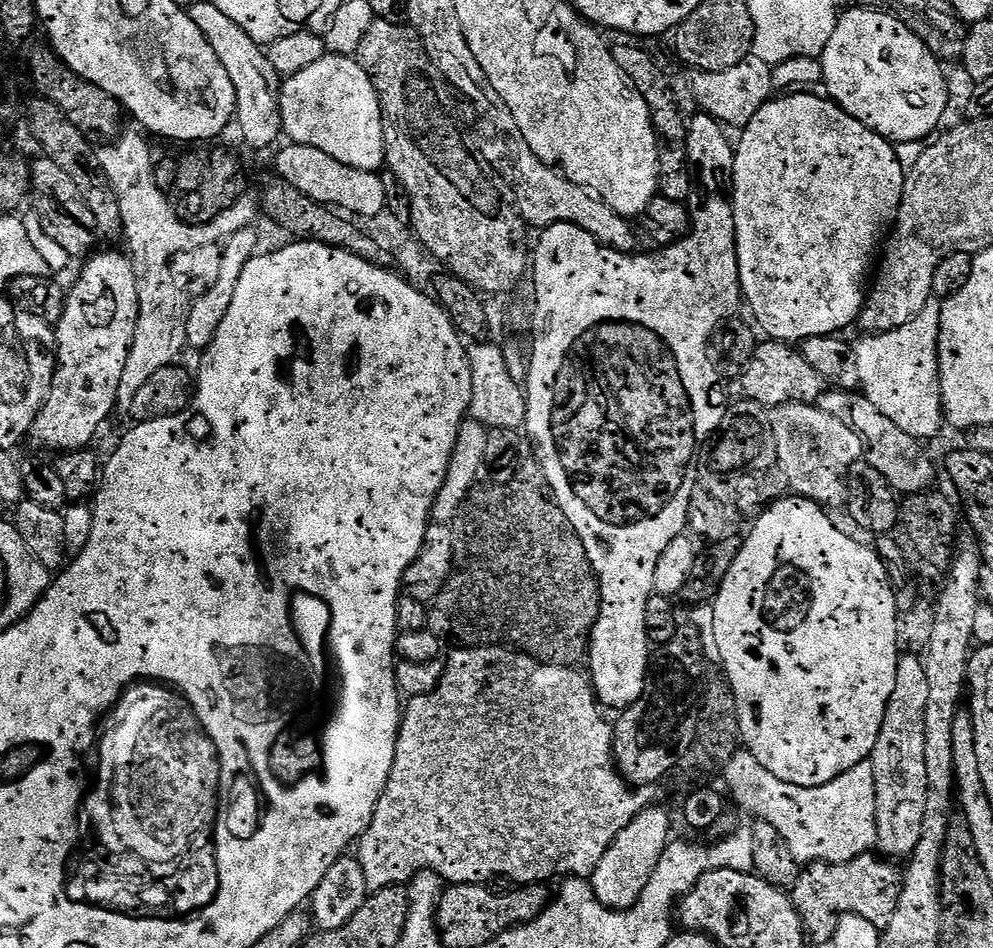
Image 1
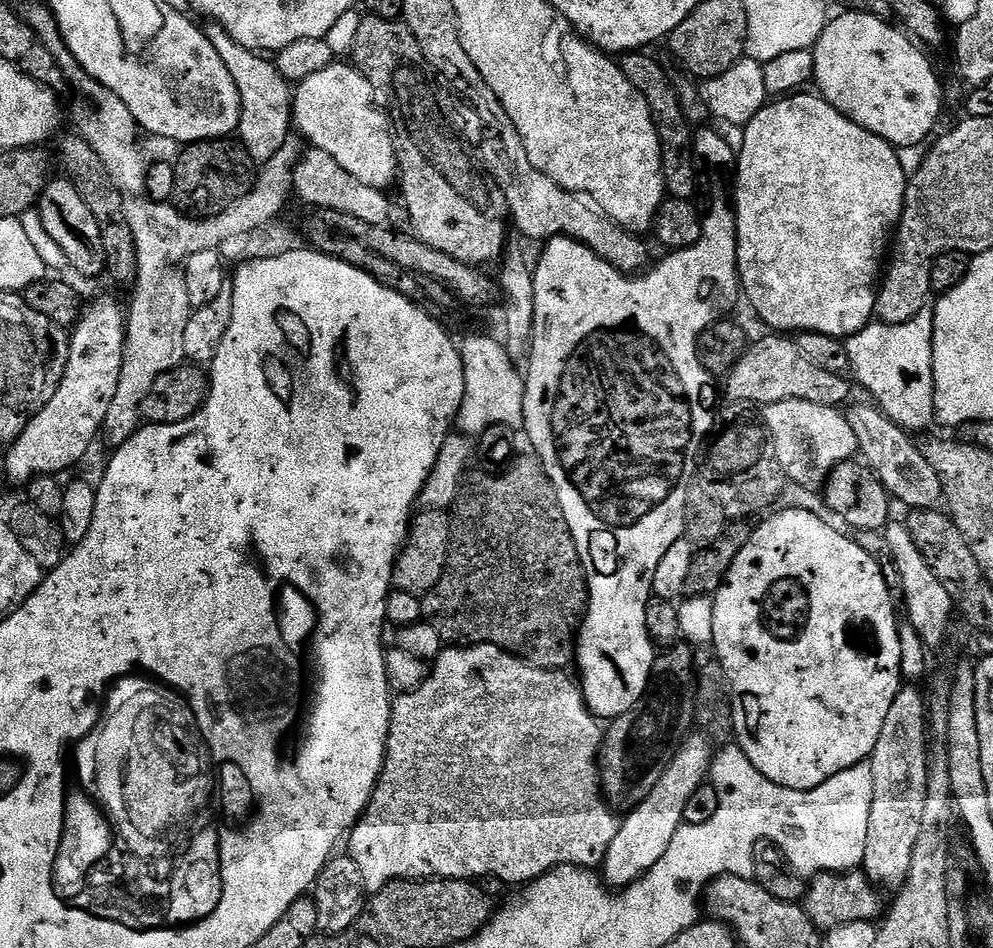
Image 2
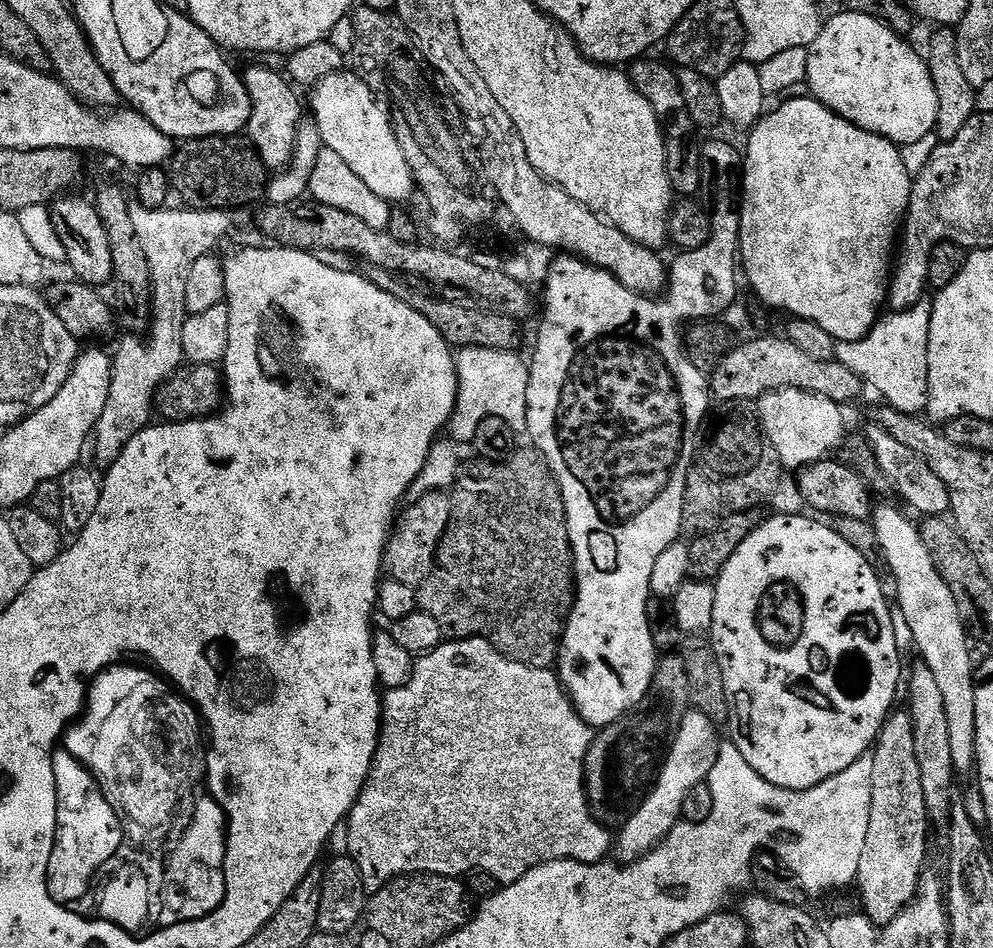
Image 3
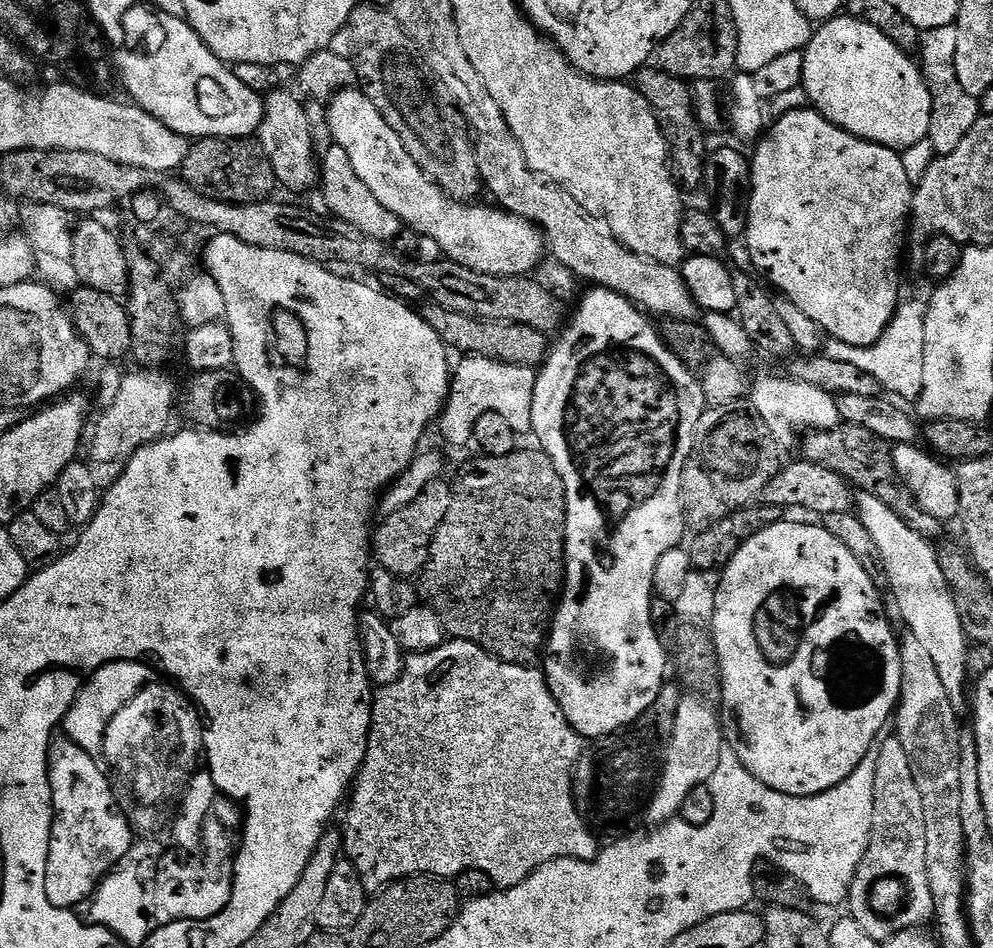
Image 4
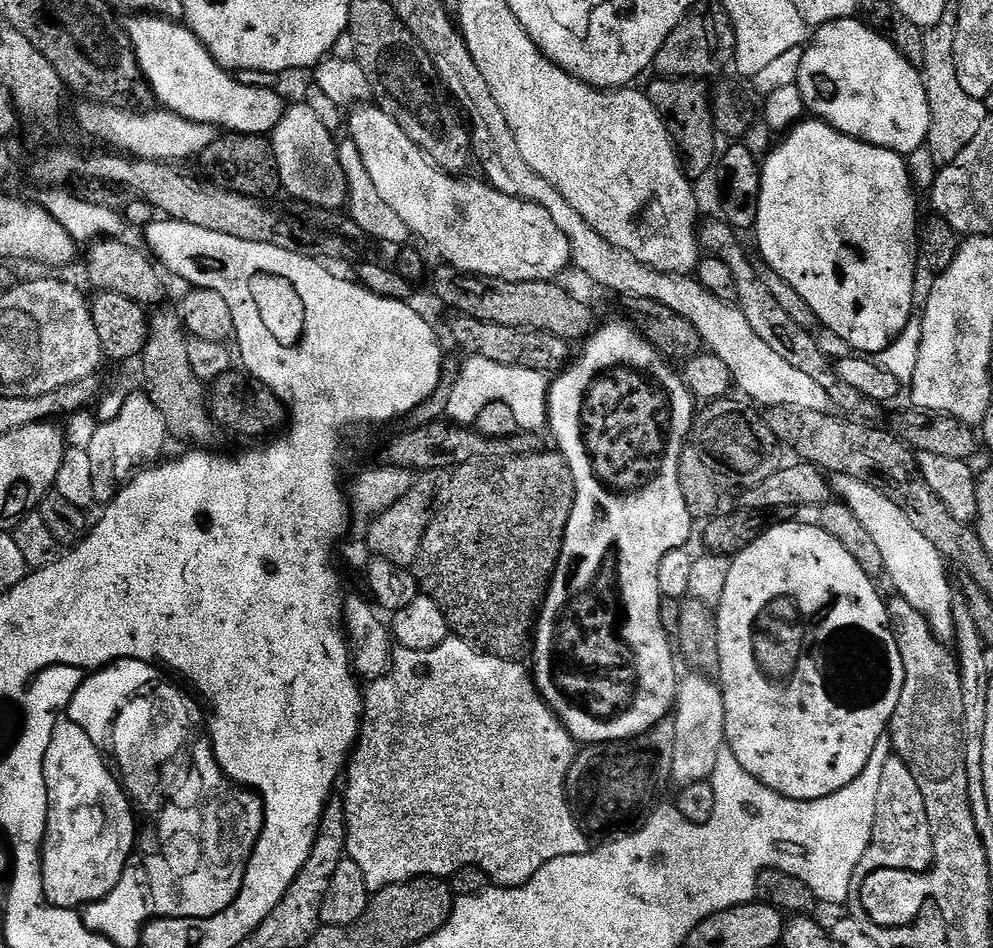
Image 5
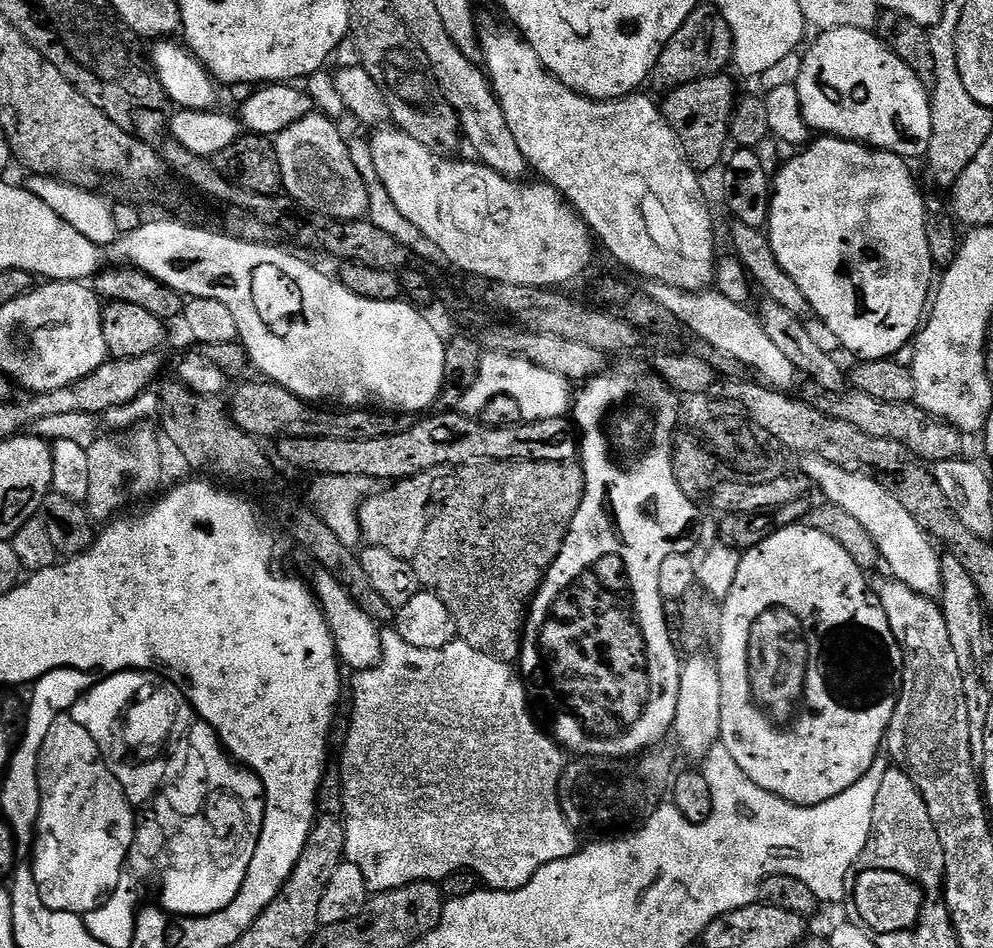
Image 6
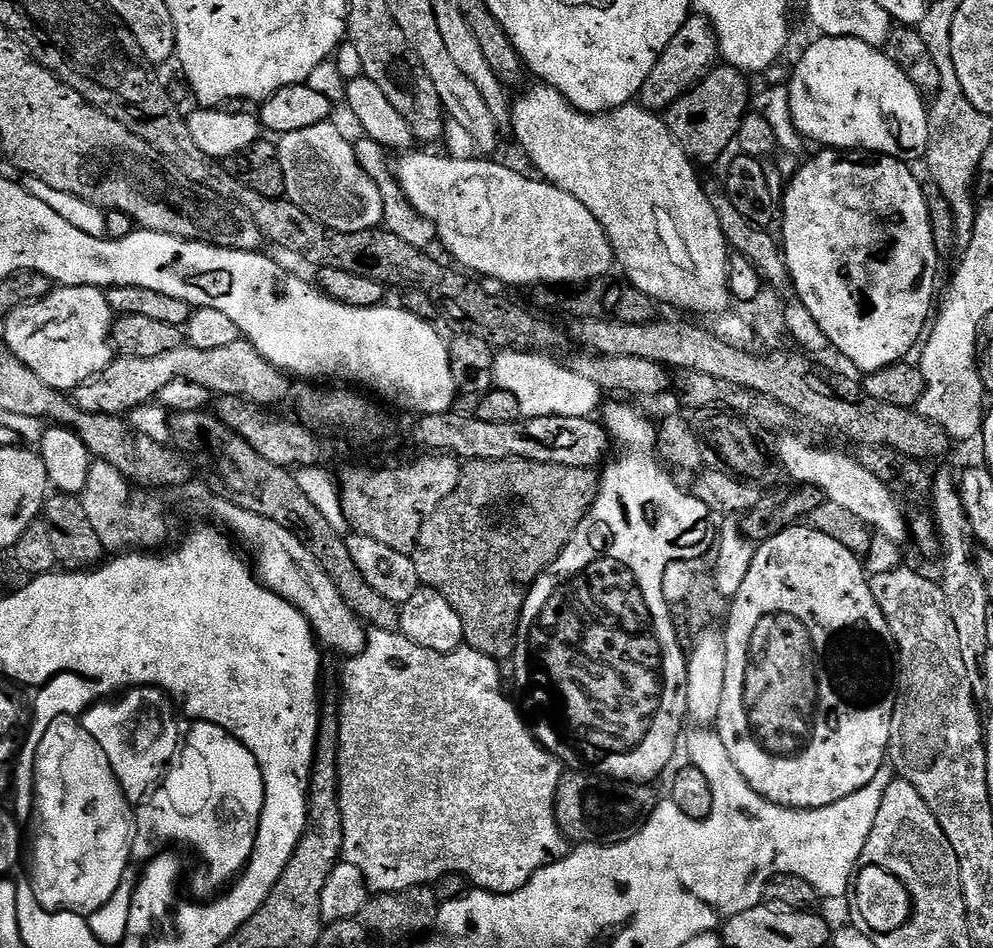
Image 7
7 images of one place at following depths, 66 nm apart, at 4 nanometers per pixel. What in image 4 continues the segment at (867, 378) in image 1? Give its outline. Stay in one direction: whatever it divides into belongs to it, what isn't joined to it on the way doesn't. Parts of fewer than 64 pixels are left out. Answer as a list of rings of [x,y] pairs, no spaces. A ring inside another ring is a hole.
[[[905,299],[897,308],[882,338],[878,338],[878,342],[859,348],[841,340],[828,338],[824,342],[823,355],[834,358],[834,362],[850,362],[850,366],[858,366],[858,370],[866,370],[866,374],[874,374],[874,378],[878,378],[881,389],[901,401],[919,401],[922,394],[922,362],[926,350],[927,313],[927,299]]]

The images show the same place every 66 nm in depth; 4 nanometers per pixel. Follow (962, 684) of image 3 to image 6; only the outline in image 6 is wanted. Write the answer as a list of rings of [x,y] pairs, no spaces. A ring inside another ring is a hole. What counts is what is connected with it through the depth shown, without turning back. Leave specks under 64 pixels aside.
[[[806,456],[799,462],[799,471],[807,476],[815,487],[816,484],[820,487],[827,503],[840,506],[869,531],[870,537],[877,544],[881,561],[888,563],[888,568],[892,571],[889,573],[895,579],[910,586],[910,590],[918,594],[929,598],[939,597],[942,586],[941,557],[936,556],[937,549],[928,533],[923,532],[918,522],[914,522],[914,518],[910,518],[906,506],[902,506],[902,502],[898,502],[898,498],[894,498],[890,490],[883,488],[877,480],[854,474],[850,470],[842,470],[842,466],[834,466],[820,458]]]

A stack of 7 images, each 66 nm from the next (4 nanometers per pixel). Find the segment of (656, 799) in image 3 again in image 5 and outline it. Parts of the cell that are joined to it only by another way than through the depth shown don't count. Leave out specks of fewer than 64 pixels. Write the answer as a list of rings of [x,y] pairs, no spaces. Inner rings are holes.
[[[688,674],[679,681],[674,705],[674,758],[672,780],[677,785],[708,780],[718,762],[718,750],[725,747],[723,694],[715,683],[710,684],[705,675]]]

